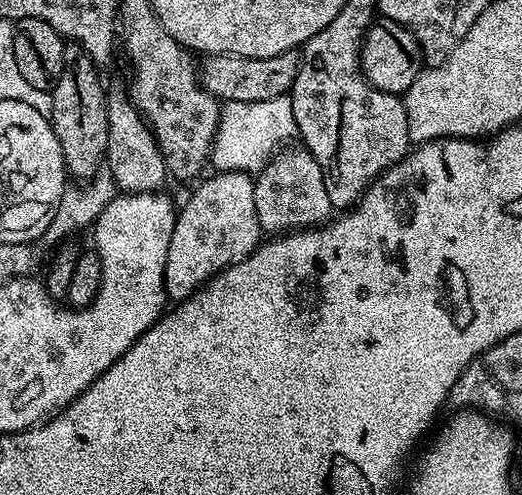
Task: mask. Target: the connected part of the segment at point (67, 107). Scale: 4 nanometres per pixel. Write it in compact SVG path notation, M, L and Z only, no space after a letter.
M73 42L67 43L64 50L64 70L60 82L56 82L50 93L52 110L50 124L60 142L64 154L66 171L75 181L89 182L103 167L108 146L108 114L106 113L107 89L102 88L102 76L99 65L94 63L87 52Z

